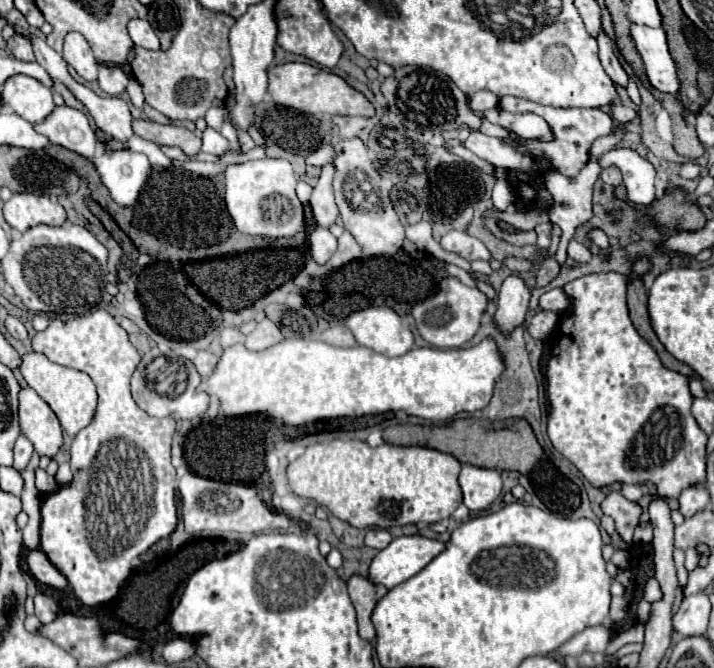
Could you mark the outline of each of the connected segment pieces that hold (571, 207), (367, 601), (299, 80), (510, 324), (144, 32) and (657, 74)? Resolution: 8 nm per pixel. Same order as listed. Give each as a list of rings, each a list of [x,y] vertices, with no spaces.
[[[616,130],[614,134],[610,134],[610,136],[604,136],[604,138],[598,138],[594,144],[592,144],[592,148],[590,148],[590,162],[580,170],[580,174],[576,176],[576,178],[572,178],[572,180],[568,180],[568,178],[564,178],[562,174],[558,174],[558,172],[548,172],[546,176],[544,176],[544,182],[546,182],[546,188],[548,188],[548,192],[552,194],[552,198],[554,198],[554,202],[556,202],[556,206],[548,212],[548,216],[550,216],[550,222],[554,222],[556,226],[560,226],[562,228],[562,236],[560,236],[560,242],[555,254],[555,259],[558,264],[563,267],[566,264],[568,259],[567,255],[567,246],[568,242],[572,240],[572,236],[574,236],[574,232],[580,228],[580,226],[584,226],[590,218],[592,218],[592,190],[594,190],[594,182],[598,180],[598,176],[600,176],[600,164],[598,164],[598,158],[602,156],[602,154],[606,154],[608,150],[612,150],[618,142],[620,142],[620,138],[622,138],[622,134],[624,134],[624,130]]]
[[[352,574],[348,580],[348,594],[352,598],[352,604],[354,604],[356,616],[358,616],[358,630],[360,630],[360,636],[366,640],[374,640],[374,636],[376,636],[376,630],[370,622],[370,614],[372,614],[376,602],[386,592],[388,590],[384,586],[374,584],[360,574]]]
[[[288,62],[288,64],[280,64],[274,66],[268,72],[268,92],[272,94],[274,102],[286,108],[296,108],[300,112],[306,114],[338,114],[338,116],[362,116],[362,118],[370,118],[376,114],[372,102],[356,88],[352,88],[342,76],[322,70],[318,66],[312,64],[304,64],[304,62]]]
[[[510,276],[504,280],[502,290],[498,294],[498,310],[492,316],[494,324],[502,334],[510,334],[516,326],[522,326],[528,312],[530,290],[526,282],[518,276]]]
[[[132,18],[128,22],[128,34],[132,38],[134,44],[138,46],[144,46],[148,50],[158,50],[160,48],[160,42],[158,42],[158,36],[154,34],[152,26],[148,20],[140,20],[140,18]]]
[[[632,24],[630,34],[632,34],[636,48],[644,60],[650,84],[656,90],[662,90],[668,94],[678,94],[680,80],[678,80],[676,64],[668,52],[664,30]]]

